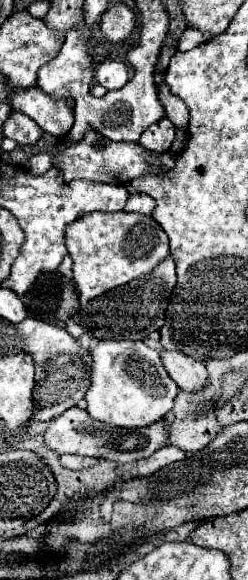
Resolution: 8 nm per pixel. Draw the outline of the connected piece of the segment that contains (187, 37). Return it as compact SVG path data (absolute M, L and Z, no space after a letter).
M185 28L185 32L179 38L179 50L191 50L203 42L205 40L201 40L201 32L197 32L193 28Z

